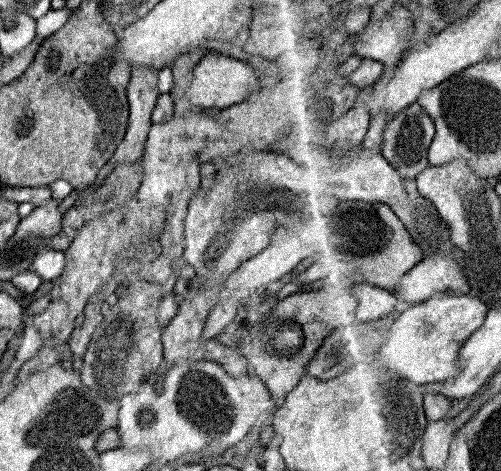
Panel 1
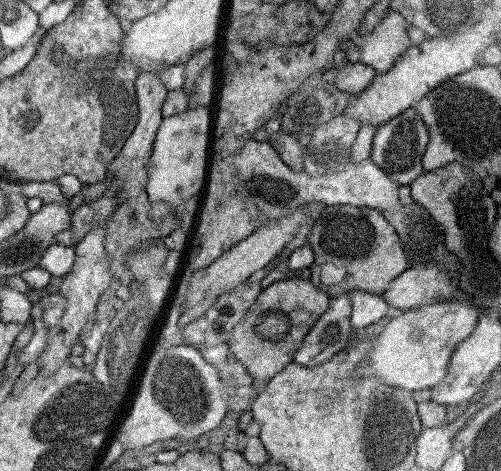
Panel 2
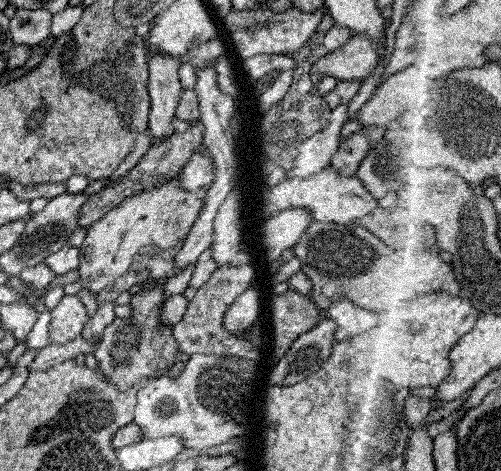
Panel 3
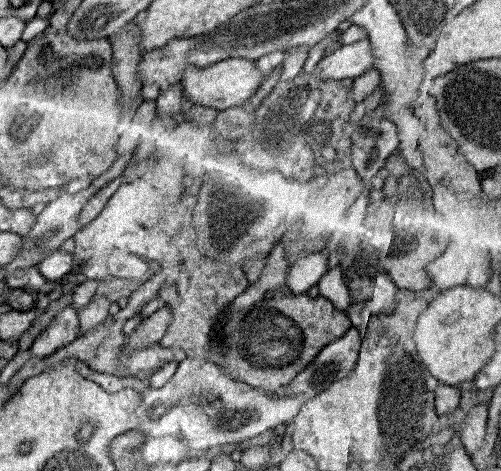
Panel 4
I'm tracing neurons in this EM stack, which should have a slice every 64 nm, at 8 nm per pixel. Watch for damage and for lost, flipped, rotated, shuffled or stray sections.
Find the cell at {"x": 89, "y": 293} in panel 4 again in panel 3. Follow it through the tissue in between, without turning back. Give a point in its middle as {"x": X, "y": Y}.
{"x": 89, "y": 300}

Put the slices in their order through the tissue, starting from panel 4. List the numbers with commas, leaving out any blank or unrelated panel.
4, 3, 1, 2

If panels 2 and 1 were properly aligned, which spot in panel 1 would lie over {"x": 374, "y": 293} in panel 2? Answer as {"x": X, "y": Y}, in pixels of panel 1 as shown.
{"x": 383, "y": 287}

